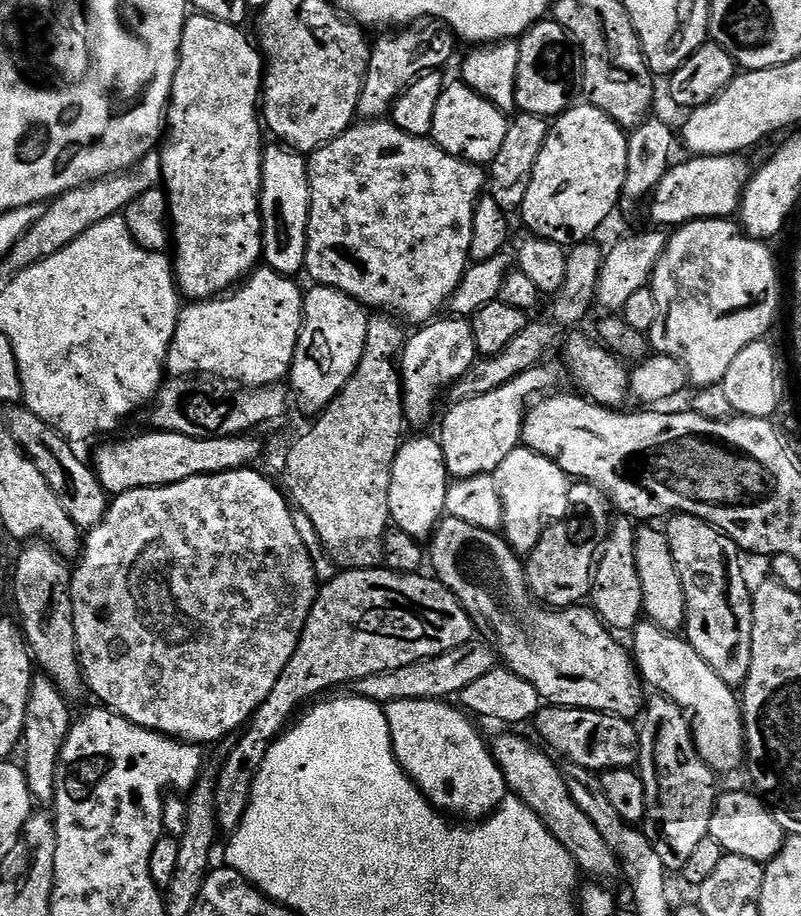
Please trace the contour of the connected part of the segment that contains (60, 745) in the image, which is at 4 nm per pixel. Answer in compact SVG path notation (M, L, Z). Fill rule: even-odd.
M43 674L33 675L30 698L26 702L22 767L26 774L26 782L30 786L30 794L37 805L48 806L56 799L56 779L60 773L60 755L66 746L66 738L74 723L72 708L73 705L64 697L62 690L58 690L58 686L54 686L50 677Z

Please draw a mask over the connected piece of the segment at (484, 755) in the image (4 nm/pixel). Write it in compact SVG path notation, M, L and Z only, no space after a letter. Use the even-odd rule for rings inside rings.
M395 700L384 708L384 713L390 726L396 760L409 778L418 785L420 793L439 811L452 818L479 822L485 816L492 815L505 796L509 795L508 783L499 762L492 755L489 741L484 741L479 730L472 725L473 717L455 703L443 700Z

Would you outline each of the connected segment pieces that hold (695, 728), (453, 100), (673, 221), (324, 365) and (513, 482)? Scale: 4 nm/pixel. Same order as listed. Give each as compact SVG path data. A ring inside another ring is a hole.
M641 622L630 633L630 652L634 657L637 672L640 673L643 683L656 687L657 693L669 696L679 708L688 713L692 721L692 737L696 748L702 754L704 761L711 766L717 774L732 772L736 767L743 765L746 760L746 741L744 738L744 713L742 700L739 695L710 666L706 666L706 658L690 646L690 642L683 635L662 630L657 624Z
M462 82L455 83L445 83L442 98L438 98L431 139L459 160L468 160L471 164L481 166L491 165L506 138L509 117Z
M740 154L693 155L688 159L692 160L685 164L673 163L652 193L647 207L649 206L648 212L656 223L653 225L672 230L690 220L719 220L735 217L739 213L740 200L750 179L750 167L744 161L745 157Z
M312 286L304 292L304 325L298 338L298 346L294 350L294 362L290 373L291 391L300 399L300 408L304 412L319 414L350 382L358 362L362 358L362 346L366 346L366 326L369 313L363 304L360 304L352 296L348 296L337 288Z
M523 446L515 448L494 473L498 494L504 507L502 535L518 554L527 554L538 546L548 525L563 520L570 506L570 478L550 458Z

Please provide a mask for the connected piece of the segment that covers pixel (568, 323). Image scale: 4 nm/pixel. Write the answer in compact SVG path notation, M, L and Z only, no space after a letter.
M596 242L571 245L566 252L566 278L559 292L551 297L552 305L537 320L529 319L522 334L518 334L518 338L514 338L514 342L506 346L506 350L493 356L477 359L476 363L470 366L470 370L466 370L462 379L451 385L451 399L453 401L465 400L474 398L478 394L490 394L490 390L498 390L498 386L506 386L506 382L510 382L514 377L521 376L526 370L537 367L543 361L540 359L556 343L559 345L575 329L572 327L582 323L587 318L588 311L594 308L596 287L605 255L605 249L603 247L600 249Z

